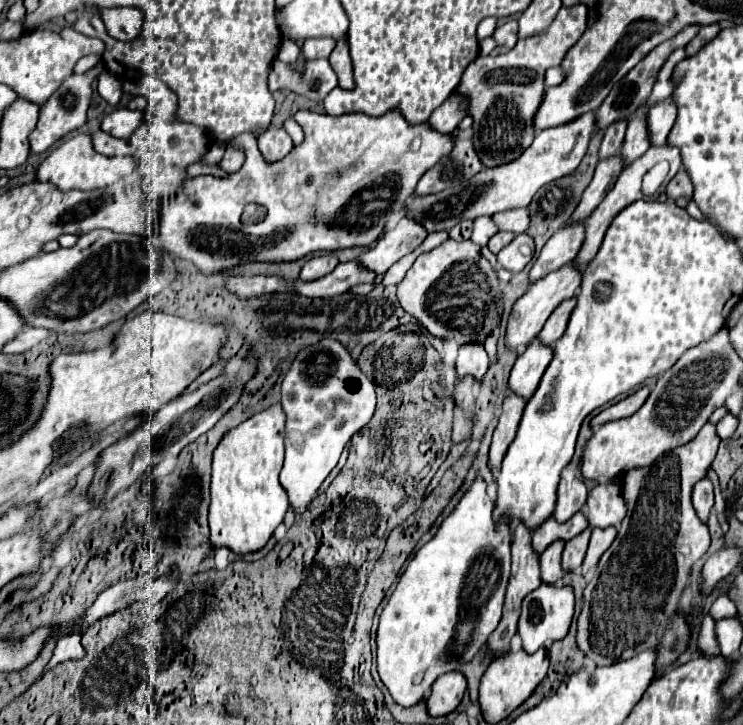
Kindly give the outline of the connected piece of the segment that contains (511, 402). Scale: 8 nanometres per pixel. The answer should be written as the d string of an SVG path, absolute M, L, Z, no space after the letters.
M508 395L504 399L504 411L498 419L498 425L494 429L494 439L490 445L490 457L488 457L488 467L492 473L496 473L496 469L500 469L500 463L504 459L504 453L508 449L508 445L512 443L522 411L524 411L526 401L516 397L516 395Z

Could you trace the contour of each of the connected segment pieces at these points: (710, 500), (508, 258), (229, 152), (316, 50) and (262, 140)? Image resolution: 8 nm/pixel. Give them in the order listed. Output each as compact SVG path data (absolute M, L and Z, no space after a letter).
M702 477L694 489L692 489L692 503L700 515L700 519L706 523L708 521L708 513L714 505L714 487L712 481L708 477Z
M520 233L512 239L510 245L506 245L500 253L498 253L498 263L500 267L508 269L510 273L518 273L522 271L528 261L534 255L534 241L532 237L528 237L526 233Z
M228 145L228 147L226 147L226 153L224 153L224 159L220 161L218 167L222 167L222 171L226 171L226 173L234 173L234 171L238 171L238 169L242 167L242 163L244 163L242 151L238 153L236 147Z
M306 39L302 43L302 55L306 59L320 59L320 57L328 57L334 49L336 41L334 39Z
M266 129L260 137L258 137L258 147L264 153L266 159L270 161L278 161L282 157L286 157L290 153L290 149L294 147L290 135L284 129Z

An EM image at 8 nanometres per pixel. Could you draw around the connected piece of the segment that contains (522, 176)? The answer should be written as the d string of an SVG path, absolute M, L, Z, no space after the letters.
M590 111L570 123L542 129L536 133L532 145L516 161L510 161L508 165L498 165L498 167L482 167L482 171L470 181L466 181L464 185L446 189L442 193L416 197L408 203L406 213L416 217L428 229L428 233L432 233L440 229L452 229L462 219L476 219L480 215L490 217L498 211L528 207L534 193L542 185L572 173L580 165L588 149L588 141L594 133L594 127L596 127L596 113Z

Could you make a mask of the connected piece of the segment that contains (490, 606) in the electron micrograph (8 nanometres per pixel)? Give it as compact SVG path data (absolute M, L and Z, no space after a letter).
M476 475L458 505L440 523L436 535L416 551L382 609L376 637L378 673L392 699L402 707L412 707L420 699L428 697L432 683L440 675L460 669L464 661L470 661L500 621L510 573L512 529L508 517L498 517L498 521L494 521L494 505L494 499L488 495L486 481L482 475Z

